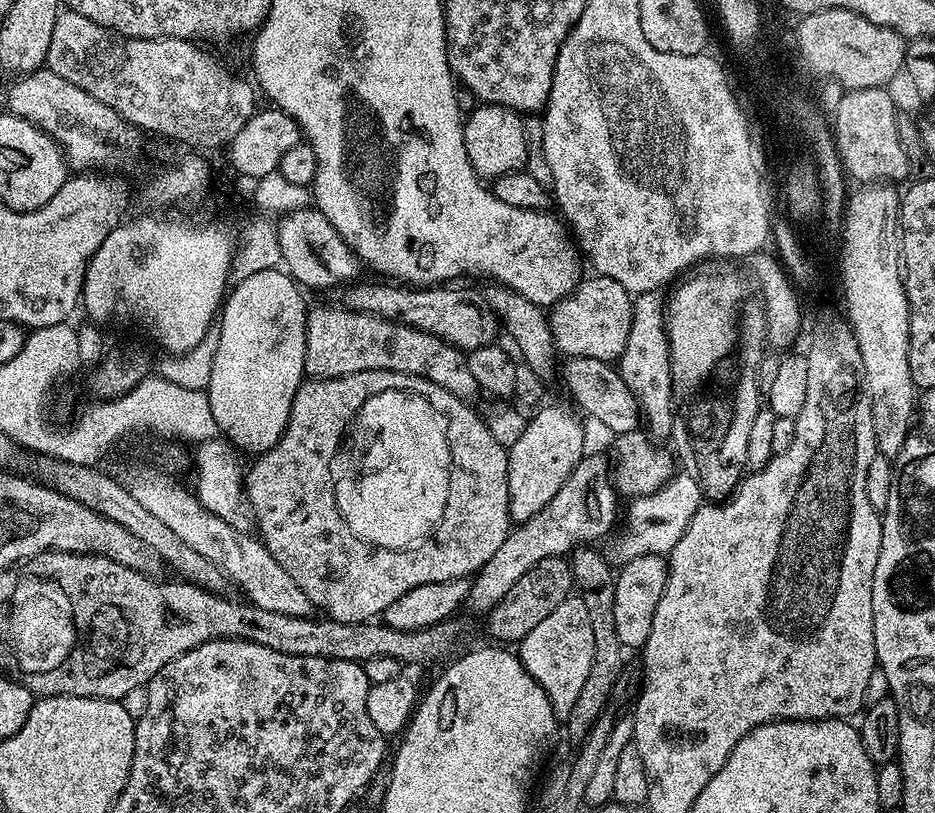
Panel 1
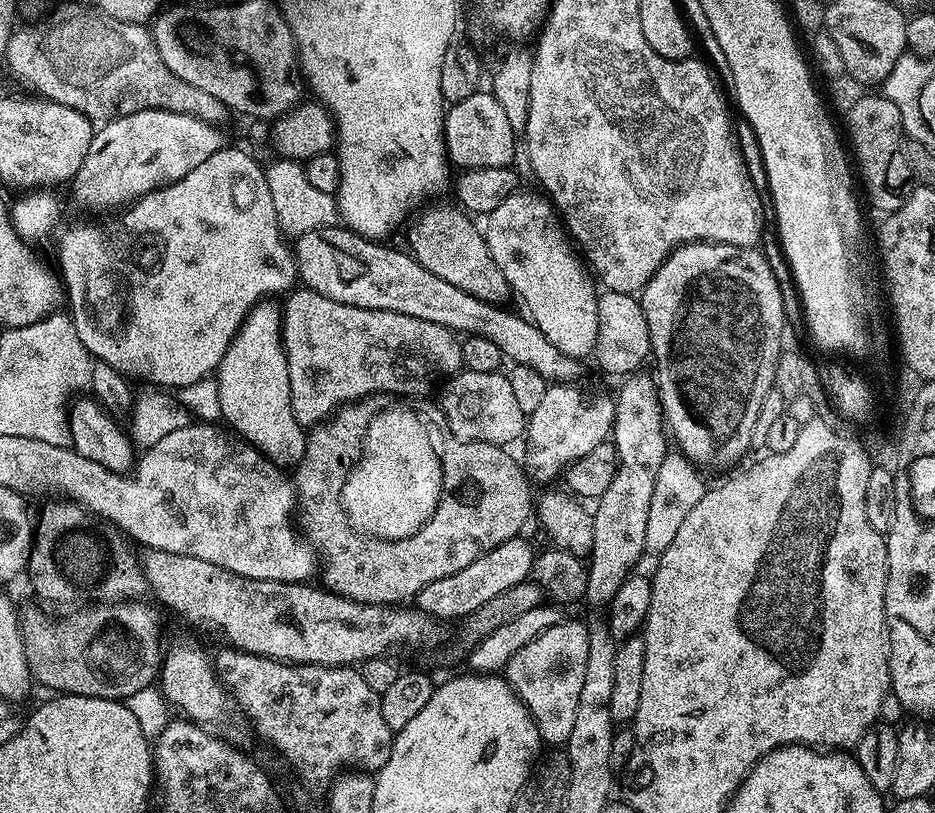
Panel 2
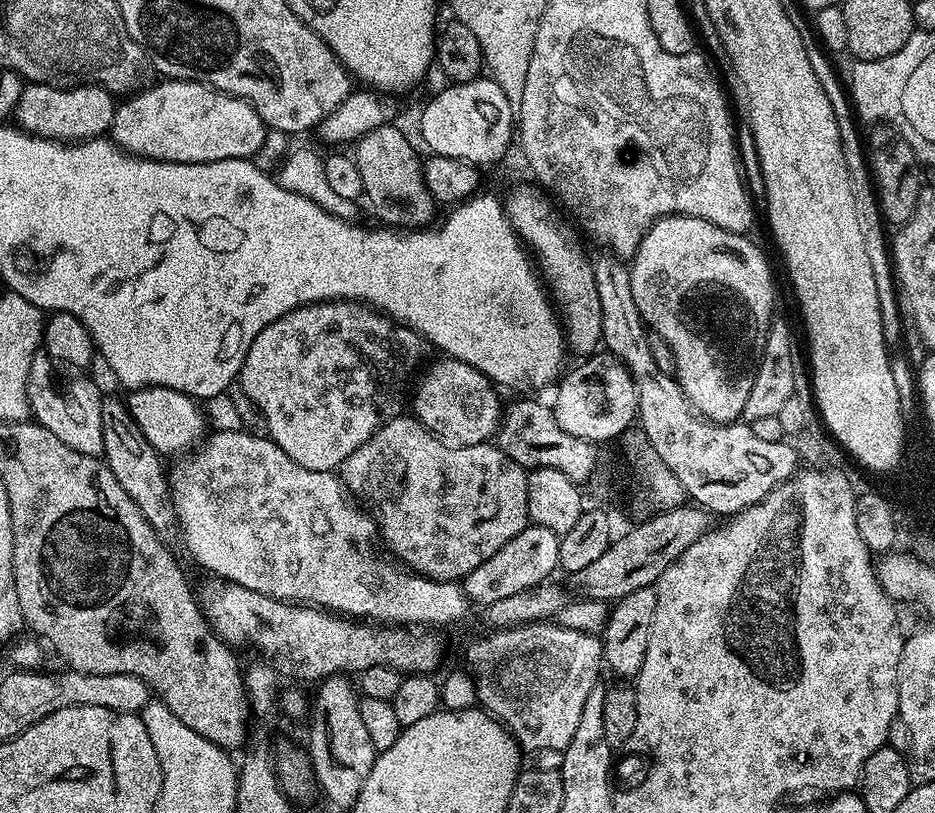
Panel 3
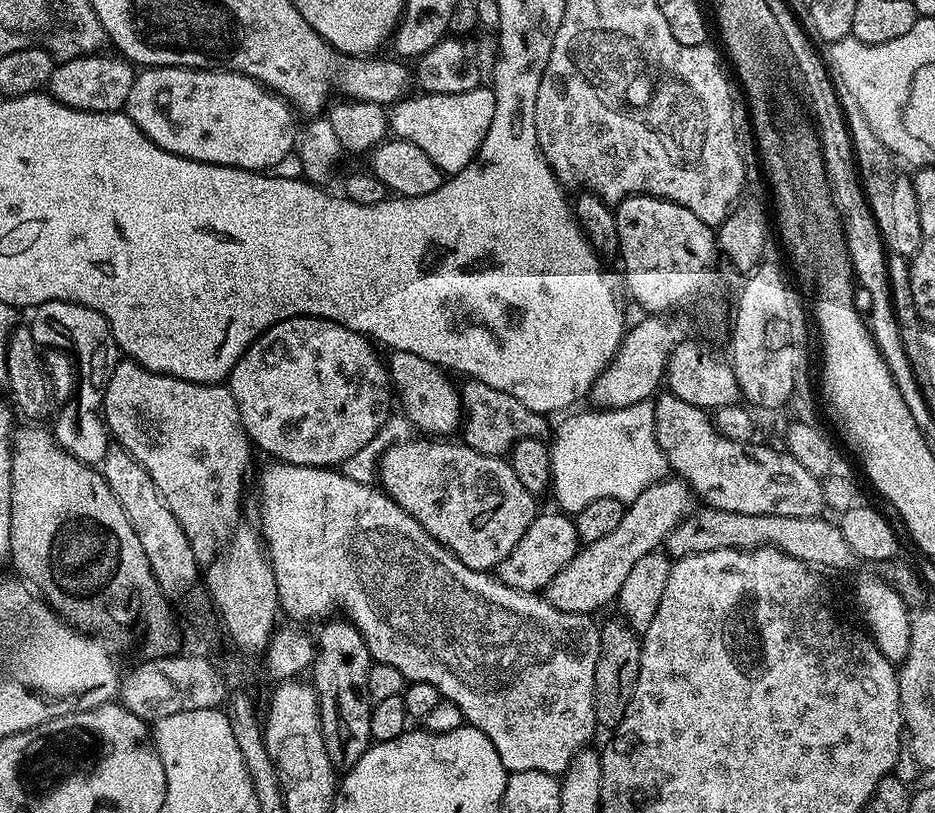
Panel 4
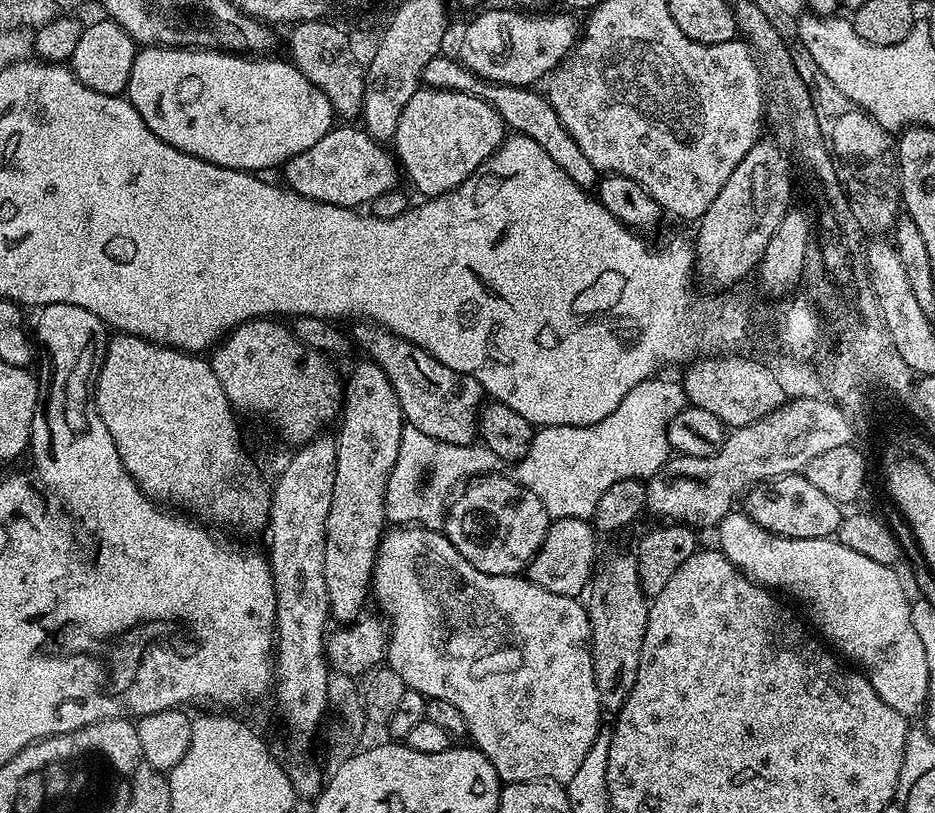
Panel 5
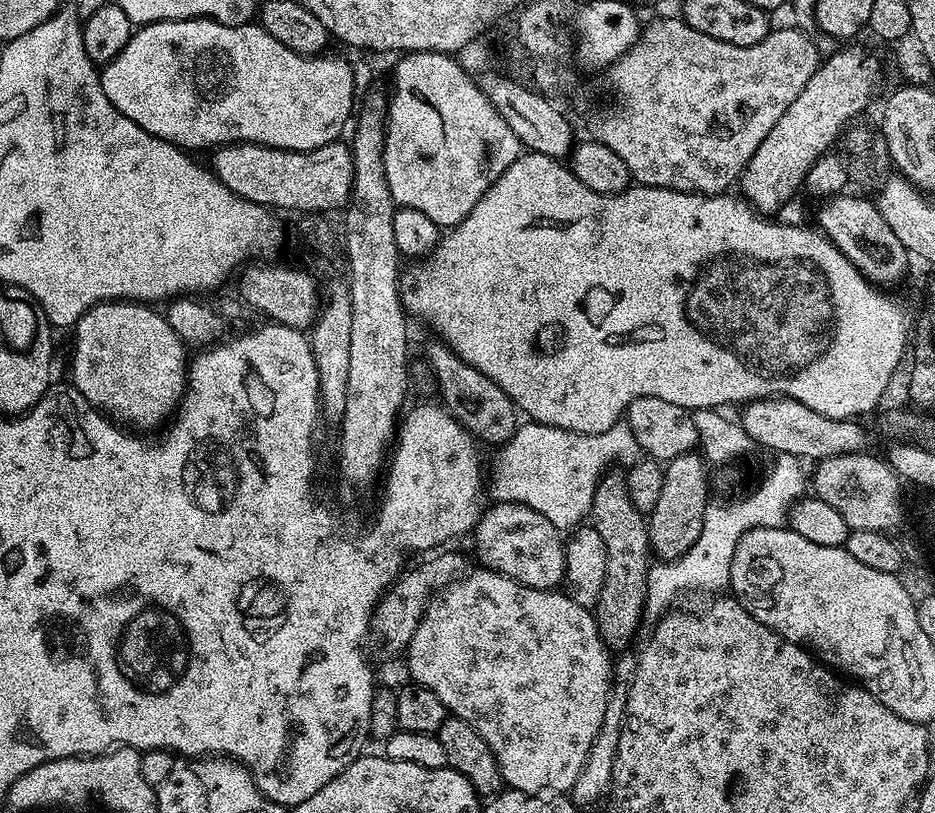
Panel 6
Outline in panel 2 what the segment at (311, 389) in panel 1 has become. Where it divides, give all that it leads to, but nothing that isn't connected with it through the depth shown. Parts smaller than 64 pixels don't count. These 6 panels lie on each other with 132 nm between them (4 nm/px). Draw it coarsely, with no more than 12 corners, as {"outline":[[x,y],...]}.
{"outline":[[374,408],[307,433],[294,469],[323,587],[399,605],[517,539],[530,477],[507,447],[453,439],[434,514],[377,540],[344,513]]}

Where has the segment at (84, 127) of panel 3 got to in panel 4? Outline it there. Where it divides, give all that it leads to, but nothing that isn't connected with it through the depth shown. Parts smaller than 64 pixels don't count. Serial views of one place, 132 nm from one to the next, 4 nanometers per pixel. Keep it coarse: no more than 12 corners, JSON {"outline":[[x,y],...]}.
{"outline":[[119,54],[61,60],[49,96],[87,112],[127,105],[138,72]]}

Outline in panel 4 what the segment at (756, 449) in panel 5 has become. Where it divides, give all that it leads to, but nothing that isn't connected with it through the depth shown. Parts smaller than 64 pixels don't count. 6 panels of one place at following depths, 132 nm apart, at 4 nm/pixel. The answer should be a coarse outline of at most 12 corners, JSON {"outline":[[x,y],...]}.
{"outline":[[665,478],[622,522],[583,545],[542,589],[570,614],[615,601],[638,558],[693,511],[683,480]]}

